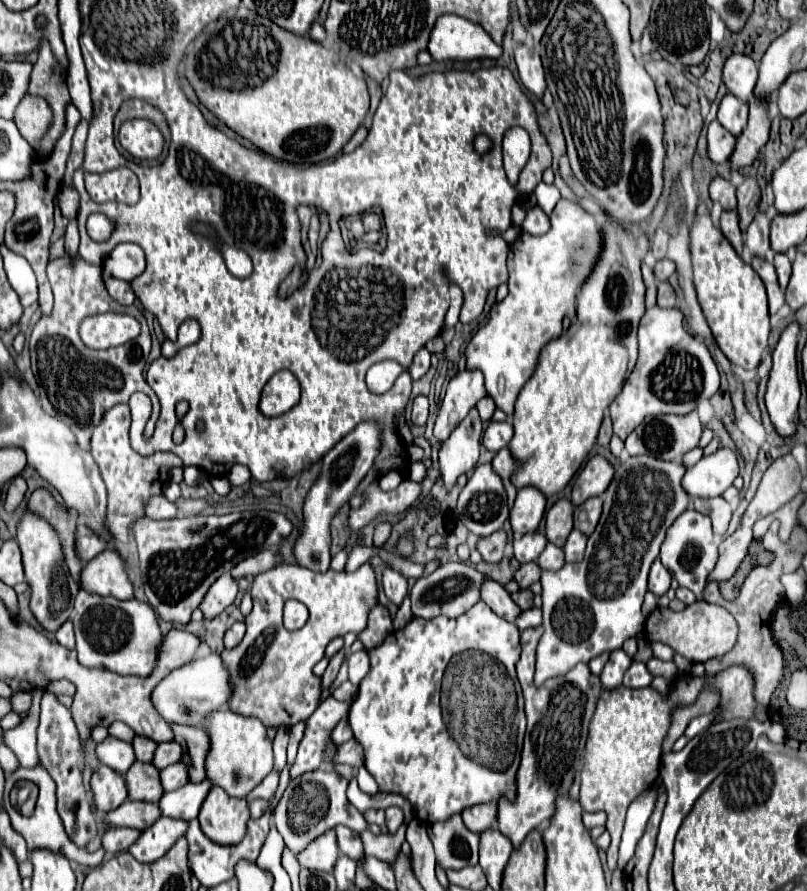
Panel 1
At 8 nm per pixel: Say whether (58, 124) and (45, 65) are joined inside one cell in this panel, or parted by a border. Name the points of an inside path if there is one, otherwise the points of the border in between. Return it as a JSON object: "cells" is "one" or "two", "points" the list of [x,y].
{"cells":"one","points":[[59,123]]}

